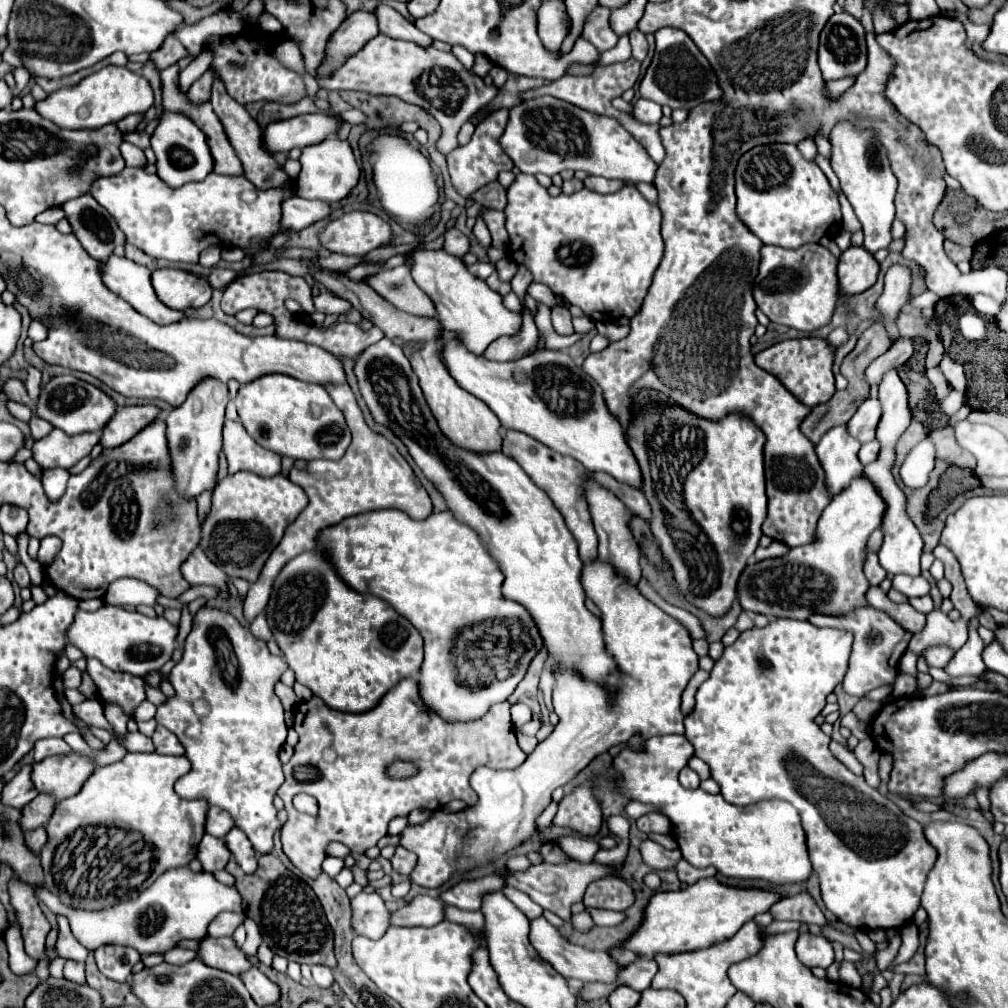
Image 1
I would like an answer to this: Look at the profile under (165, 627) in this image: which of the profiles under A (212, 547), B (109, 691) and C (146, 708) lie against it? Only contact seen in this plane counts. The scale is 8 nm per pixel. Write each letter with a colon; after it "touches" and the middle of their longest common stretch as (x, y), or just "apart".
A: apart
B: touches (114, 670)
C: apart

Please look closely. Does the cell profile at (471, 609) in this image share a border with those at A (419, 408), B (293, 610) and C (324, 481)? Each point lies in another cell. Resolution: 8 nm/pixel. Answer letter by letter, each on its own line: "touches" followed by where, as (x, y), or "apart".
A: touches (502, 574)
B: touches (382, 600)
C: touches (373, 510)

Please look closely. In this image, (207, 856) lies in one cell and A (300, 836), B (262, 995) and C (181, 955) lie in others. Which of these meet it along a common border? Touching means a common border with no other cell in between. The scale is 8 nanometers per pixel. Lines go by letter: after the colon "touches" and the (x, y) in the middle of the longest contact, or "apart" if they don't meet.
A: apart
B: apart
C: apart

